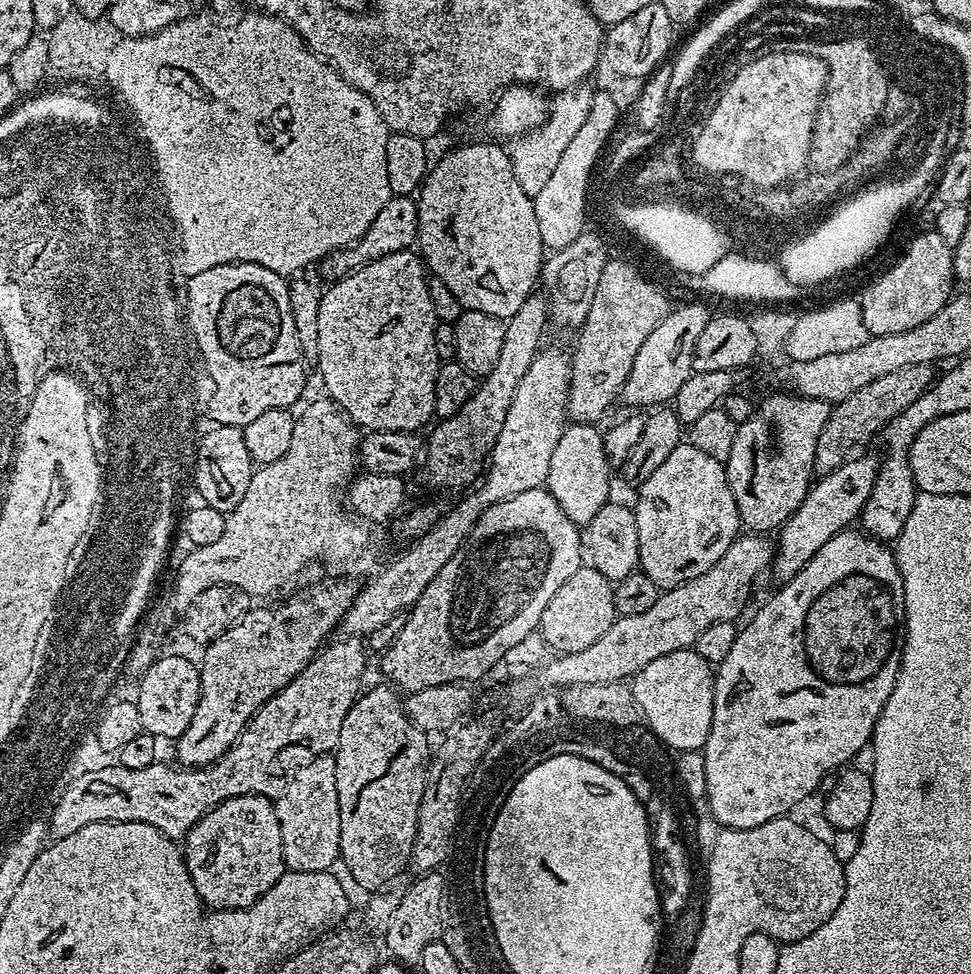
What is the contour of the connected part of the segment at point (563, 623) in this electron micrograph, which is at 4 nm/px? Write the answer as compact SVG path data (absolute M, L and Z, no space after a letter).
M581 566L577 572L570 574L570 578L558 586L554 598L546 602L546 610L542 610L538 629L541 640L556 654L577 652L594 646L594 642L598 642L598 638L610 630L617 618L613 587L613 581L598 574L598 570L591 566Z

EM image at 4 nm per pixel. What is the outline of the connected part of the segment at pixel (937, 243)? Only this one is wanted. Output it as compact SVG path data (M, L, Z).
M928 230L909 242L900 261L858 296L862 322L869 336L902 334L902 330L914 330L914 326L922 326L926 318L934 318L934 314L942 310L954 292L952 250L953 245L942 242L934 230Z

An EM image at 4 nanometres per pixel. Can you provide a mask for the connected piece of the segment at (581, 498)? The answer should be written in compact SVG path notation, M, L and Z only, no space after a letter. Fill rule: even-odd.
M569 423L565 427L562 438L558 438L558 446L554 446L554 454L550 458L550 474L546 485L548 492L562 506L566 518L577 526L583 526L602 510L602 506L609 503L610 496L608 491L612 488L612 480L608 477L608 467L610 461L608 455L604 452L604 438L599 427L590 424L573 424Z

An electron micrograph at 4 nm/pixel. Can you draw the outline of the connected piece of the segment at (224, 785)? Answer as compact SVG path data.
M339 639L334 644L329 643L321 648L316 657L282 691L276 692L254 713L250 723L232 743L232 748L226 750L226 754L222 754L222 758L204 768L176 770L180 772L171 772L163 762L151 764L142 770L126 770L119 766L111 766L112 768L96 768L93 772L84 772L81 776L74 777L65 786L64 793L57 798L56 805L52 808L52 817L46 820L47 835L52 840L61 840L74 834L74 830L82 830L82 826L109 820L112 824L149 824L157 828L163 836L176 842L187 836L189 830L214 806L230 798L263 793L264 787L268 784L268 763L280 751L296 745L302 748L308 742L312 742L313 753L331 753L338 742L338 734L342 730L346 714L352 708L356 697L361 695L360 679L364 676L364 656L366 657L366 644L363 639Z

